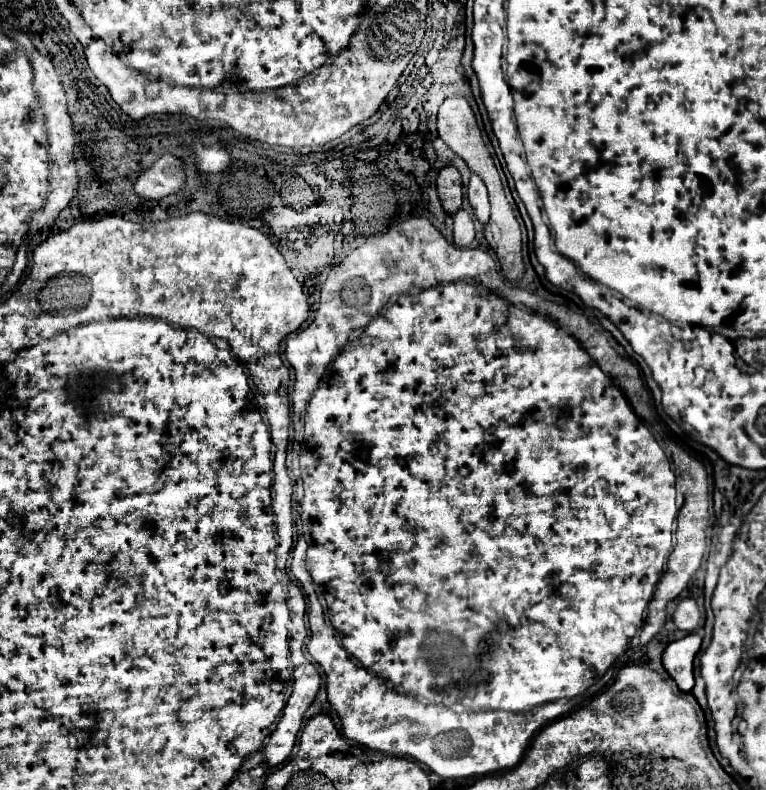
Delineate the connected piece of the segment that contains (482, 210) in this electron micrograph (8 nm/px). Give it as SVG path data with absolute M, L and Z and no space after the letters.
M471 174L471 182L469 182L469 188L467 188L467 198L469 198L469 204L477 216L477 220L481 224L487 224L489 222L489 200L487 200L487 188L485 184L481 182L479 176Z

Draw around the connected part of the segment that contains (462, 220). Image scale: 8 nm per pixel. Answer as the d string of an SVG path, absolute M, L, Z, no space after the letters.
M459 210L453 216L453 220L455 220L455 224L453 224L453 240L455 240L455 244L461 246L461 248L469 246L475 240L475 228L473 228L471 216L465 210Z

